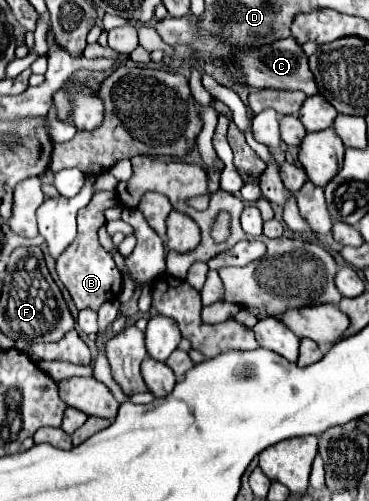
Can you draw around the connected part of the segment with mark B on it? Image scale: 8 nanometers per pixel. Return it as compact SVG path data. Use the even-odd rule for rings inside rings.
M113 191L95 193L93 199L89 201L89 205L77 213L77 237L73 239L69 249L65 249L65 253L57 259L57 267L55 267L57 275L59 275L61 283L65 285L65 289L69 291L77 309L99 311L99 307L105 301L115 301L121 293L123 277L113 261L113 257L101 247L101 243L97 239L99 227L105 225L103 211L113 205L117 205L117 195Z

